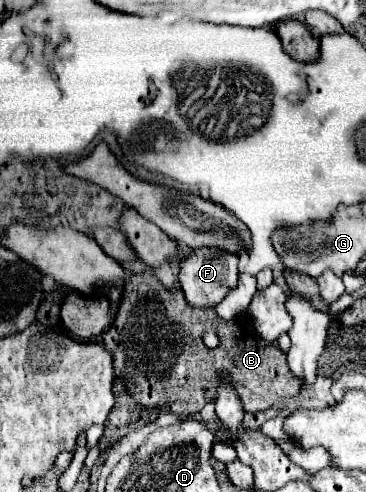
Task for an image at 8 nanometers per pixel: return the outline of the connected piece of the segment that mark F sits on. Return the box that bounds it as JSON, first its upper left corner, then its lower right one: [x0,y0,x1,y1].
[180,248,238,308]

